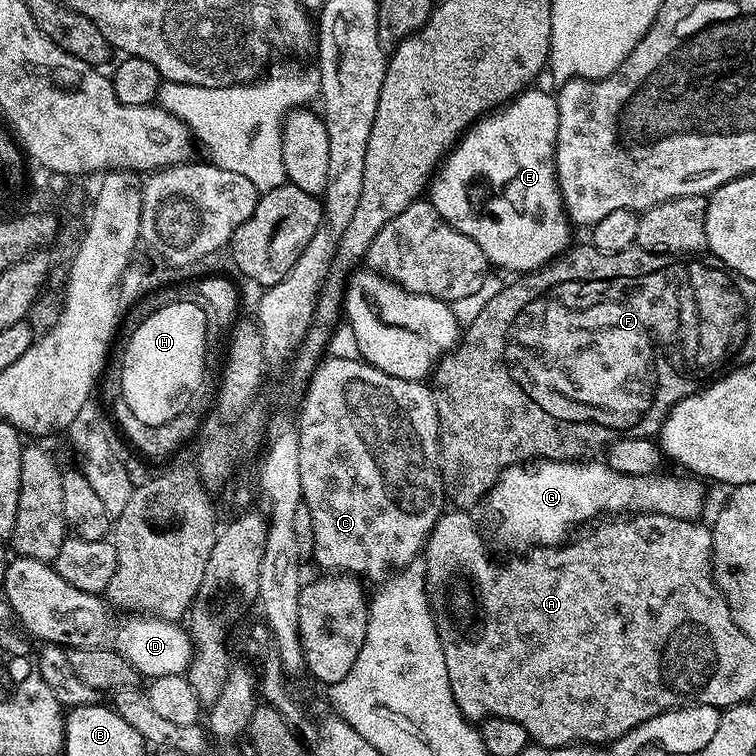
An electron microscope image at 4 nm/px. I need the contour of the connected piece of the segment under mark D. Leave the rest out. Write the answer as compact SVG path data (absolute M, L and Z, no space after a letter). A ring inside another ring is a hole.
M110 610L102 613L98 642L93 648L113 649L122 653L146 678L164 677L166 674L183 675L187 671L192 656L192 644L189 633L179 623L153 616L126 616L123 617L124 620L116 622L114 615Z

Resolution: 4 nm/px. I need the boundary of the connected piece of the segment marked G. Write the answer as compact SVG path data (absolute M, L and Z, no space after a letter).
M540 458L535 462L521 462L504 469L486 497L492 524L496 527L497 542L504 548L524 548L523 550L541 546L560 546L573 535L571 532L579 524L584 524L587 520L602 515L603 512L616 512L612 514L657 512L683 520L696 520L704 508L704 488L700 485L703 483L699 479L683 480L680 476L660 476L661 474L631 476L625 472L615 472L606 462L588 463L592 462Z

